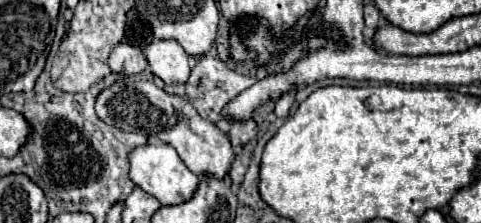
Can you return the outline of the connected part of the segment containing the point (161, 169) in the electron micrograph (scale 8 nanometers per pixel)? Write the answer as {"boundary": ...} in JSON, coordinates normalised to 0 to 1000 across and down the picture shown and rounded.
{"boundary":[[[304,646],[279,664],[270,682],[270,807],[295,852],[304,852],[308,870],[324,879],[337,924],[366,924],[391,906],[416,825],[416,798],[391,762],[391,744],[374,717],[366,673],[349,646],[337,655]]]}

